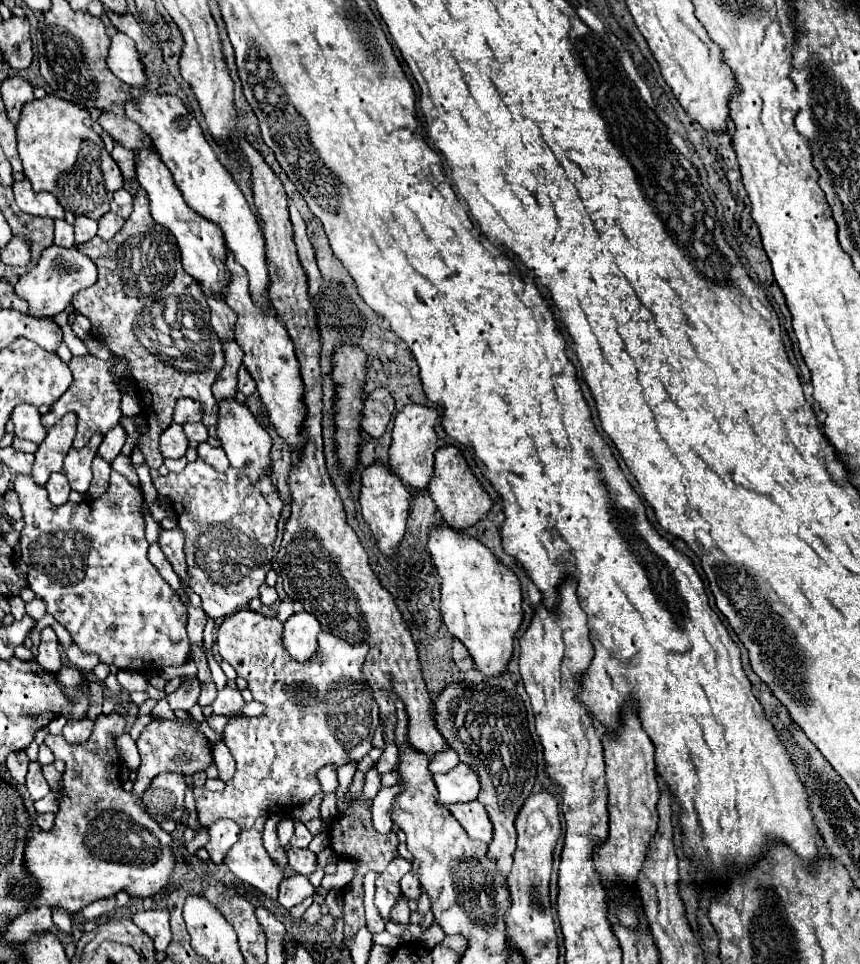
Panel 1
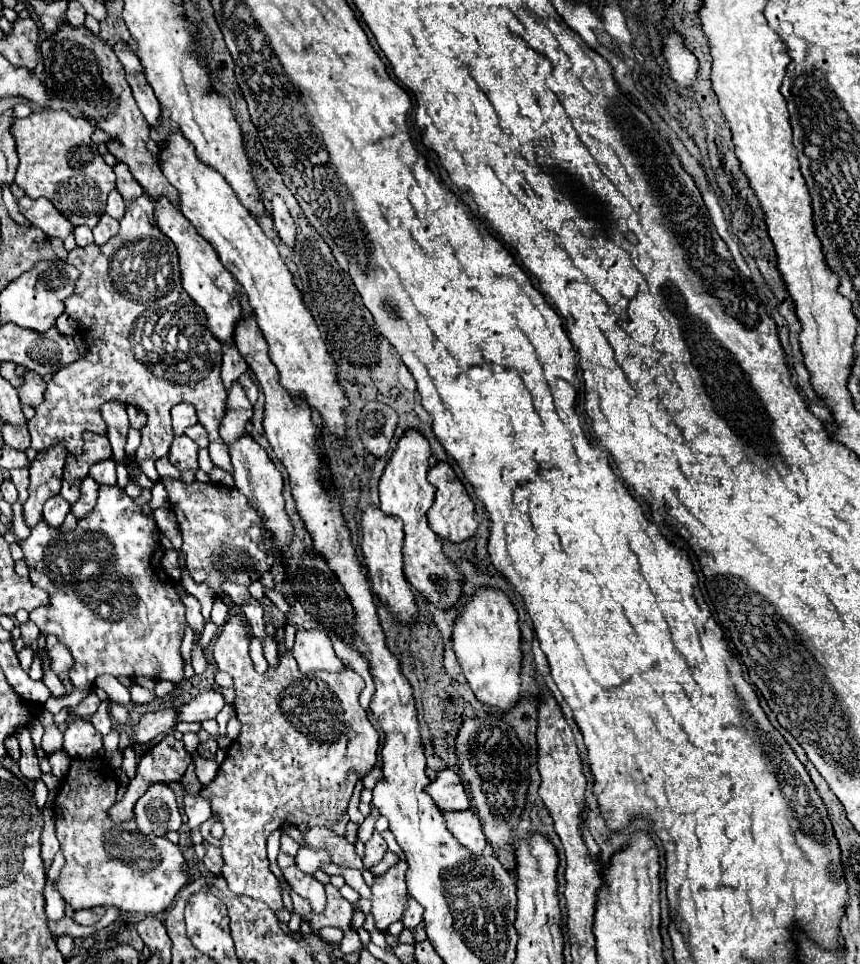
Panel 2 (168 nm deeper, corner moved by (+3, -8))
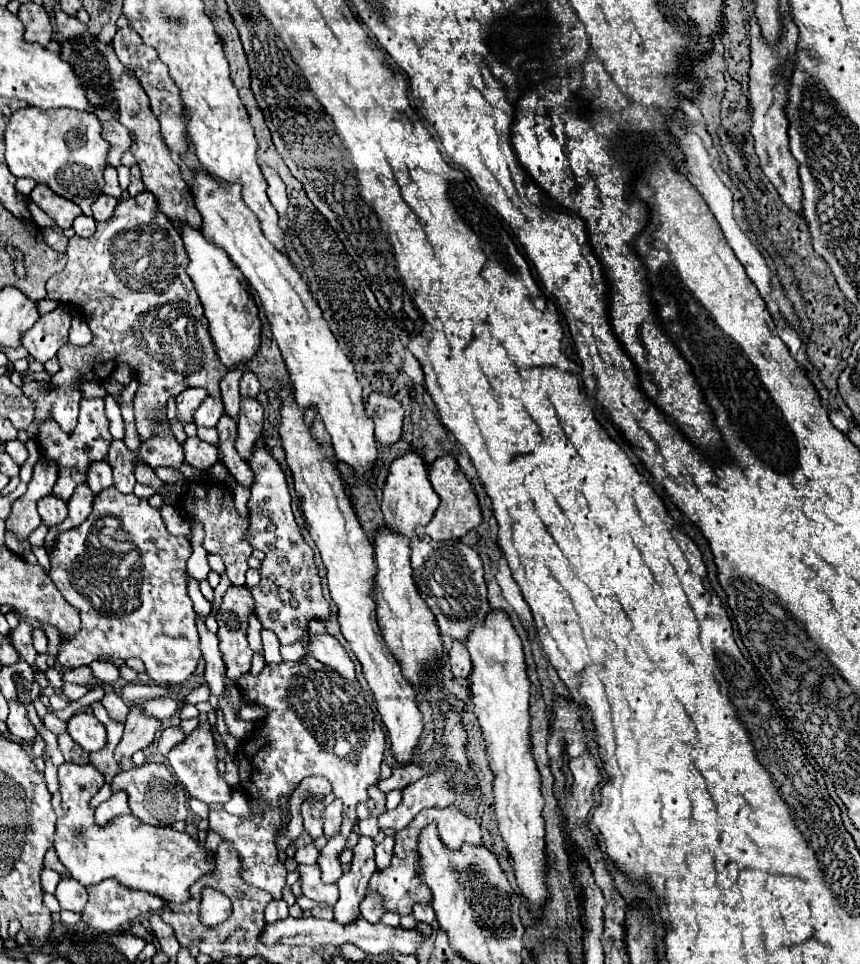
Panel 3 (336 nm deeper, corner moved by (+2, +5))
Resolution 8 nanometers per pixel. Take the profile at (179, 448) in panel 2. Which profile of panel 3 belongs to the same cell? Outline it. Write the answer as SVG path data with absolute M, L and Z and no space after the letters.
M186 438L184 458L196 470L210 470L218 462L218 450L216 446L202 442L200 438Z

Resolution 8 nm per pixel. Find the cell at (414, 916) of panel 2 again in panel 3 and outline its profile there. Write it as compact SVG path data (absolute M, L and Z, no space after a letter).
M424 904L414 906L414 918L416 918L416 922L424 922L424 924L428 924L428 926L434 926L434 924L436 924L432 906L424 906Z

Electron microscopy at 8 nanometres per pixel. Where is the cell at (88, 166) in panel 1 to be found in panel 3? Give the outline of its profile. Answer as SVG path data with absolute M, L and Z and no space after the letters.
M22 108L16 110L8 122L6 134L4 134L4 144L6 144L6 164L8 170L16 176L28 176L34 178L38 184L46 184L50 190L56 194L76 202L84 208L90 208L92 202L102 194L104 178L102 172L106 168L106 152L110 144L102 140L100 136L100 122L96 114L92 112L80 112L72 108L50 108L50 110L40 110L40 108Z

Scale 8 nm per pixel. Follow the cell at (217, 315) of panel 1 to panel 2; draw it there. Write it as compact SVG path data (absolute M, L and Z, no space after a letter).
M235 343L223 345L223 359L221 359L221 379L223 385L229 389L233 381L237 381L247 371L247 363L243 355L237 351Z

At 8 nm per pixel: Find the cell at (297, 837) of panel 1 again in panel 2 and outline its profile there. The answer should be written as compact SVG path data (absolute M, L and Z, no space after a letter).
M301 847L297 851L297 857L295 857L295 863L301 871L313 875L317 871L321 871L325 865L331 863L331 855L329 851L325 849L309 849L309 847Z

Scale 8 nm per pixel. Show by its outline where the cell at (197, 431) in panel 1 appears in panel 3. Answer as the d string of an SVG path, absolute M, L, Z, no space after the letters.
M208 396L208 398L198 406L198 410L196 410L196 414L194 414L194 424L196 424L196 426L208 426L208 428L210 428L210 426L216 426L222 414L224 414L224 404L222 404L222 400Z

